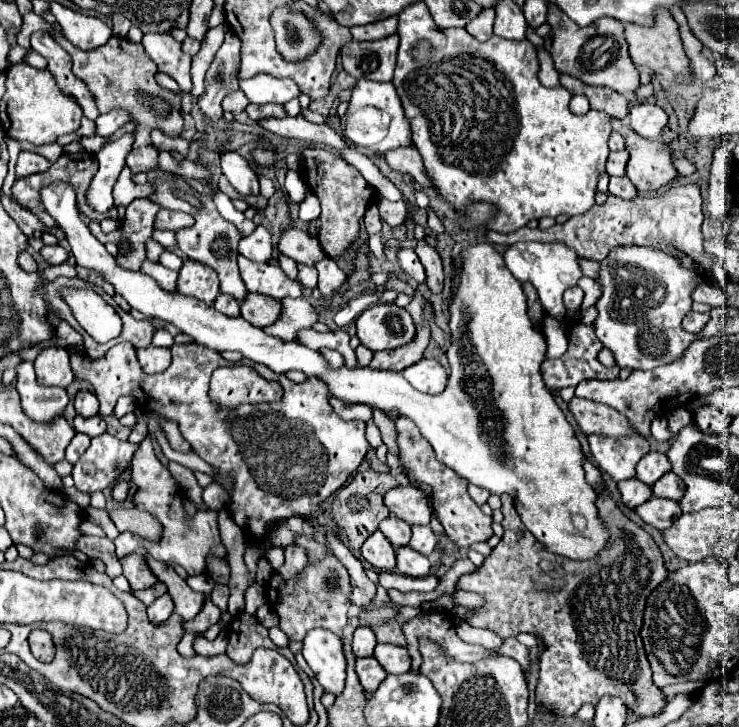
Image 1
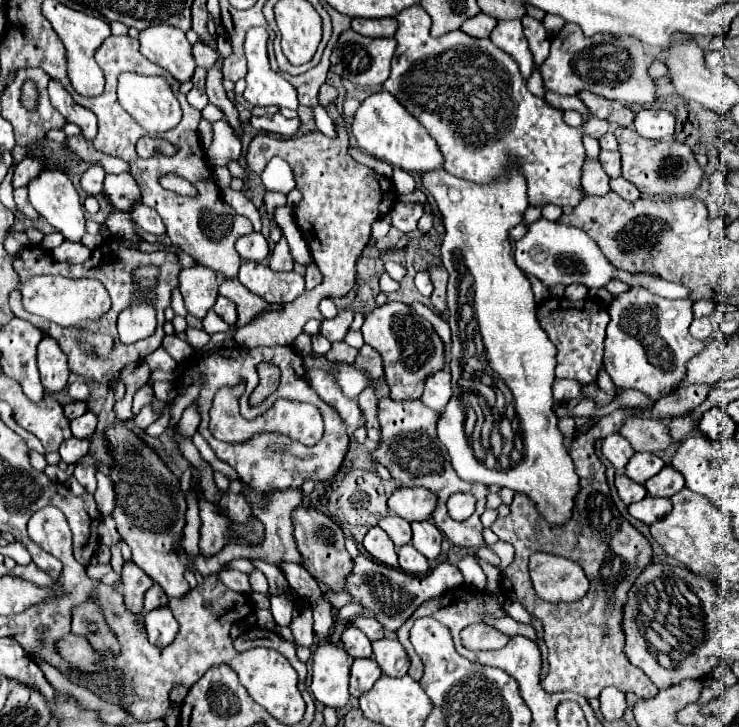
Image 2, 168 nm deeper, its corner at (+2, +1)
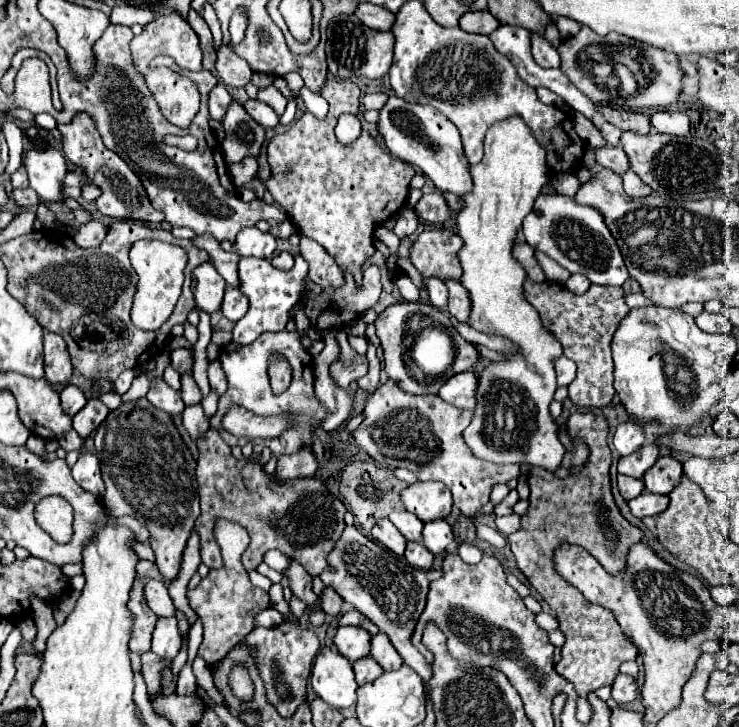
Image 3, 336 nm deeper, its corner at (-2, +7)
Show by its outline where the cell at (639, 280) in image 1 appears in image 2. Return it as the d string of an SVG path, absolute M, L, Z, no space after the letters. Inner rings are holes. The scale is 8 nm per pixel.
M632 286L614 298L608 314L610 322L606 328L604 366L612 382L622 390L640 390L652 400L676 390L680 378L684 378L686 362L704 348L704 342L688 332L688 326L694 318L692 302L668 300L652 294L648 288Z

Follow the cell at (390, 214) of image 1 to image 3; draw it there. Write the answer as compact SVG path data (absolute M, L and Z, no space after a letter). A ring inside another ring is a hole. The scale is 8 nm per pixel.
M442 192L424 194L422 200L416 204L416 208L420 208L420 220L432 222L432 224L444 224L452 214Z

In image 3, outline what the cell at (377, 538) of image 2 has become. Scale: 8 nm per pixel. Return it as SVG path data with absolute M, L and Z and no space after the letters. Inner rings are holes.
M388 518L380 520L380 522L372 528L372 538L374 538L380 546L388 548L390 552L394 552L394 554L398 554L398 556L404 554L406 540L404 540L404 536L400 536L400 532L396 530L396 526L394 526Z

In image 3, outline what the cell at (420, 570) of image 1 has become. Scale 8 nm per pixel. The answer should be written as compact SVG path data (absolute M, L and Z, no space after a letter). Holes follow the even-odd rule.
M408 542L404 558L414 568L422 568L422 570L430 570L432 562L434 562L434 554L422 542Z

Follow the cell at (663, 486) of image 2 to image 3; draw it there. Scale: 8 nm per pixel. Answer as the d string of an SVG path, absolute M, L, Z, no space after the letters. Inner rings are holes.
M662 456L656 460L656 464L642 476L642 482L648 492L654 494L668 494L682 476L682 464L672 456Z

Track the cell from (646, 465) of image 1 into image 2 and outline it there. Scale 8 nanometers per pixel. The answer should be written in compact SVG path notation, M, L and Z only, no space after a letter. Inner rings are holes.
M642 452L642 454L634 454L632 460L628 462L624 474L628 478L632 478L638 484L646 484L646 480L650 480L652 476L656 476L662 468L664 468L664 460L652 452Z

